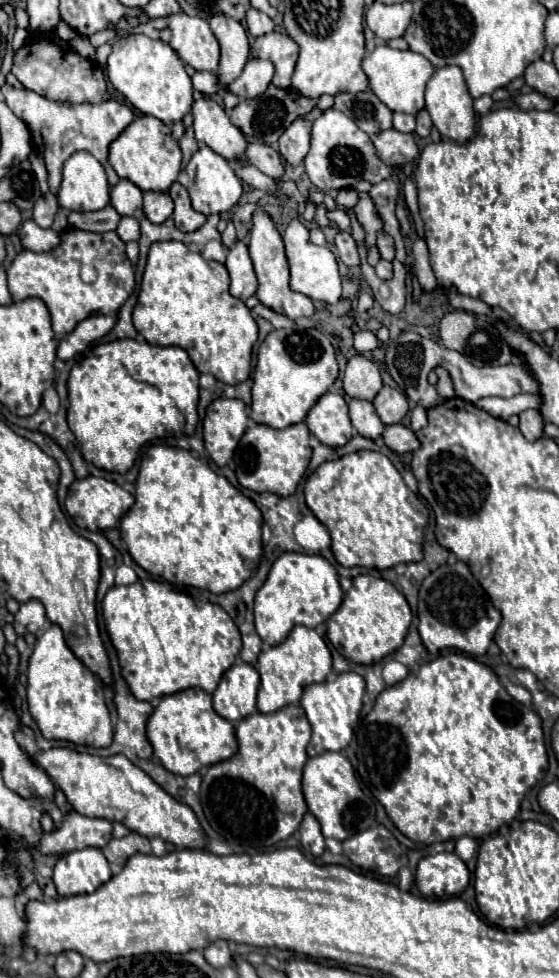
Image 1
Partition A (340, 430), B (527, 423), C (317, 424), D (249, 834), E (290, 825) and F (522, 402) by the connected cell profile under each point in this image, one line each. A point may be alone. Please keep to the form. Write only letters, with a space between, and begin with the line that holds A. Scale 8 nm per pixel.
A C
B
D E
F

